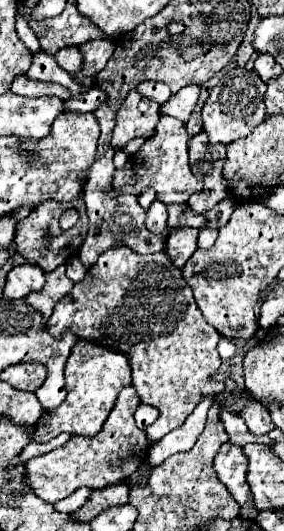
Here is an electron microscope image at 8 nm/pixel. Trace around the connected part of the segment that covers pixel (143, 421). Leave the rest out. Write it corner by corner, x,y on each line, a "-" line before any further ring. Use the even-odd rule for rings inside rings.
142,403
142,405
136,409
136,425
138,425
140,429
146,429
148,425
152,425
152,423
158,419
158,415
160,415
160,411
158,411
156,407

